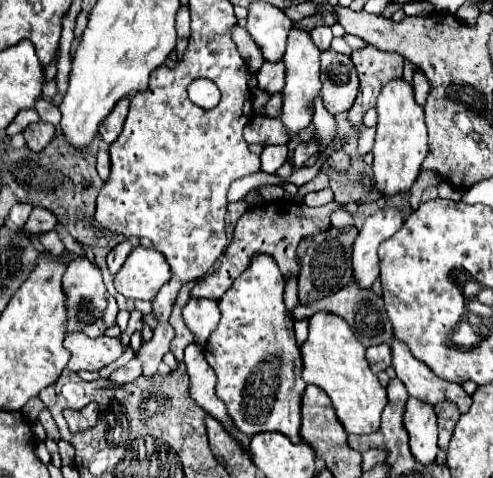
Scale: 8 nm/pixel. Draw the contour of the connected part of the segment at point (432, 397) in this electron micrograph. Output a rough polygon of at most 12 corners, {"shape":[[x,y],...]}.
{"shape":[[391,344],[393,368],[413,398],[429,404],[451,400],[461,414],[471,396],[459,384],[437,378],[409,354]]}

